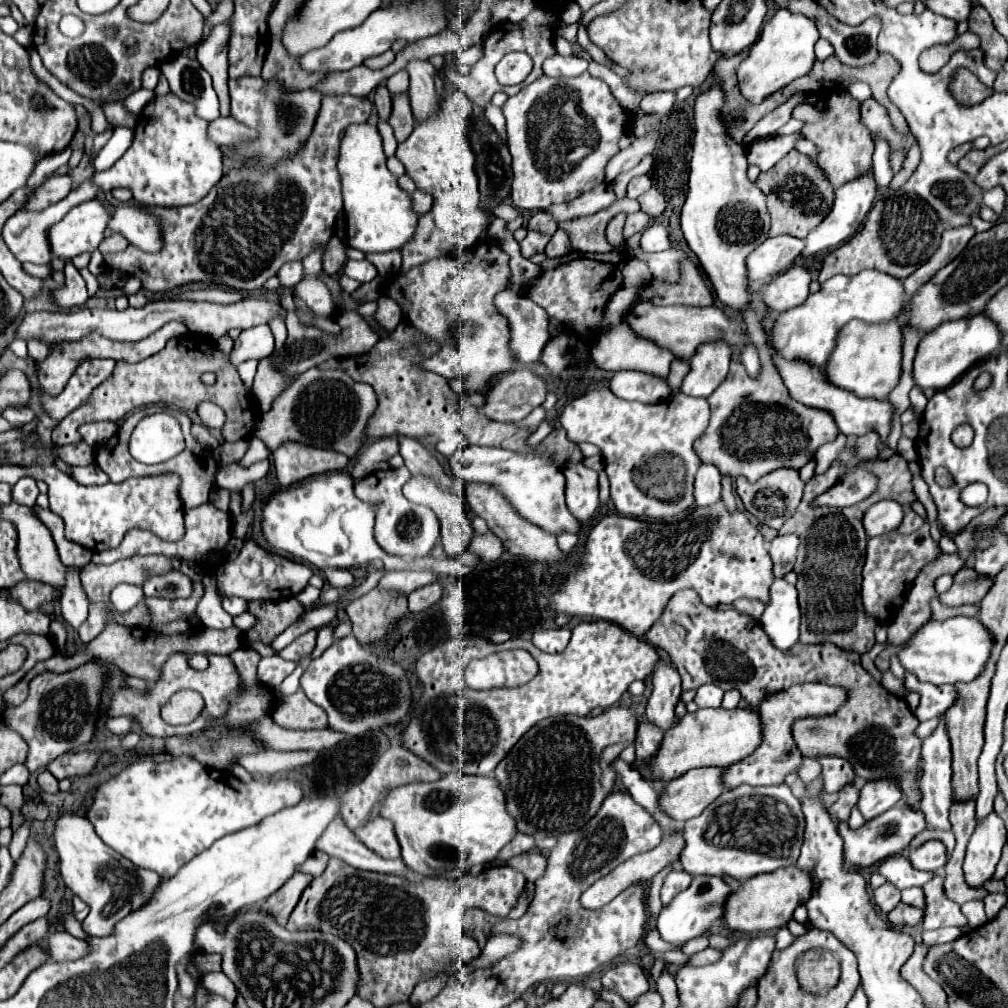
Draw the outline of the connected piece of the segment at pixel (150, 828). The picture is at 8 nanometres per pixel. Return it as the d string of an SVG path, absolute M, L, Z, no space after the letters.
M179 757L163 763L131 763L119 775L97 787L85 817L93 823L95 833L105 845L127 857L133 865L151 869L161 875L161 879L169 879L181 869L183 863L191 861L199 851L209 849L219 837L257 825L265 815L273 815L285 807L297 805L301 797L301 787L291 779L253 779L251 783L243 783L233 775L225 775L225 771L203 767L199 761L189 757Z

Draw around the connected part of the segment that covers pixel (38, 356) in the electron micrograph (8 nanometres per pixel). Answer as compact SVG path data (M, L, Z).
M33 339L33 341L29 341L27 345L29 345L29 357L31 357L35 363L43 361L43 359L49 355L49 347L51 347L51 343L43 343L43 341Z

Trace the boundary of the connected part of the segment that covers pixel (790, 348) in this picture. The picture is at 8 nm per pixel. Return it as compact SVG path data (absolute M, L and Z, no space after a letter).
M865 269L853 277L837 275L827 279L817 293L811 293L805 299L805 303L779 313L767 333L767 345L773 347L779 355L783 355L783 359L821 365L827 363L835 347L837 333L845 323L849 323L849 319L861 319L865 323L891 321L893 315L901 311L903 303L903 283L887 273Z

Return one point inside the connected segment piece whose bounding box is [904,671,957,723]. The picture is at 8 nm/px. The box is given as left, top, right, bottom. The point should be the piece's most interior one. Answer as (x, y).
(935, 699)

